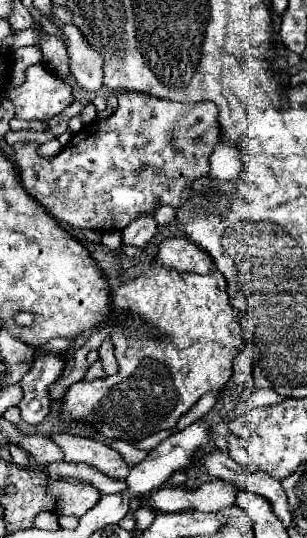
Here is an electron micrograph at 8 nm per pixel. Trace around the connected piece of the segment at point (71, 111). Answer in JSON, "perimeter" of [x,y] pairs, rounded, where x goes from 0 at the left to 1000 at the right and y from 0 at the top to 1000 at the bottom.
{"perimeter":[[[235,191],[235,199],[215,199],[215,206],[202,206],[202,214],[182,214],[176,221],[156,225],[156,240],[182,251],[202,251],[208,243],[221,243],[221,225],[248,214],[261,214],[274,191]]]}

